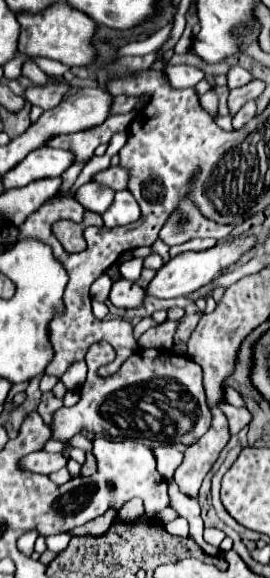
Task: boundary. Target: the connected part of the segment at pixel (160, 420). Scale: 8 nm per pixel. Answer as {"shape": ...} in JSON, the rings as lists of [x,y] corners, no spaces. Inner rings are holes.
{"shape":[[[92,344],[86,354],[86,364],[88,378],[82,386],[80,402],[70,408],[62,406],[54,412],[50,424],[52,438],[66,442],[74,434],[88,430],[104,434],[110,440],[146,438],[164,444],[182,442],[190,446],[208,432],[212,424],[212,408],[202,386],[202,370],[190,358],[176,358],[168,350],[136,350],[116,374],[102,378],[96,370],[96,344]],[[150,372],[152,380],[148,380]],[[188,404],[192,404],[194,410],[190,410]]]}

